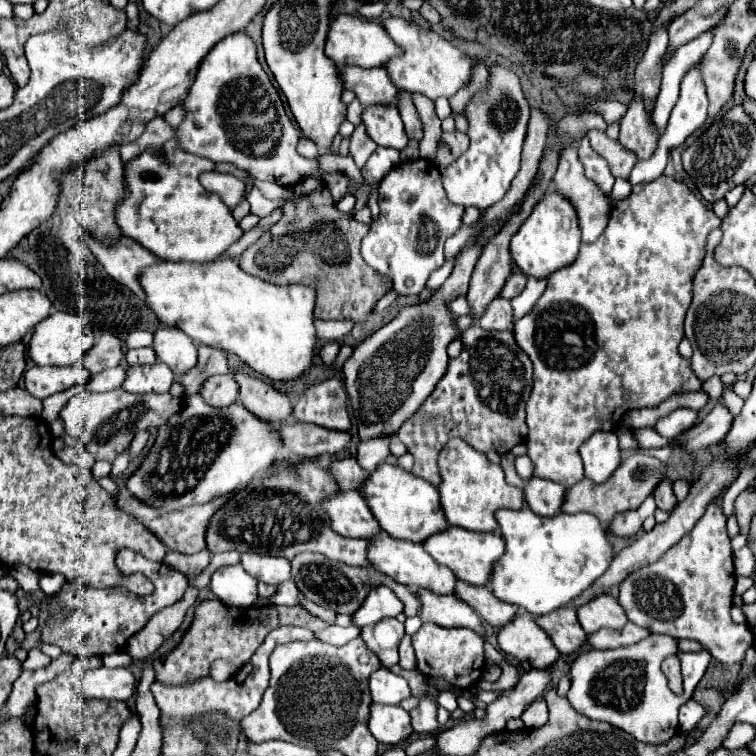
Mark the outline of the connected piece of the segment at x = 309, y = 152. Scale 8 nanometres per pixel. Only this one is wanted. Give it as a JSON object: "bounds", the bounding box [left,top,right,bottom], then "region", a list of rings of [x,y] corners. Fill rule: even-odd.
{"bounds":[298,138,318,158],"region":[[[300,138],[300,144],[298,144],[298,152],[300,152],[302,156],[314,158],[314,156],[318,154],[318,146],[316,146],[312,140],[308,140],[308,138]]]}

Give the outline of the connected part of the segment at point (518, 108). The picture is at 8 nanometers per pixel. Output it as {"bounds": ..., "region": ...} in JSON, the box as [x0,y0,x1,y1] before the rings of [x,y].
{"bounds":[442,64,530,210],"region":[[[494,64],[490,66],[490,86],[472,98],[466,112],[470,124],[470,148],[442,172],[442,182],[450,202],[486,210],[504,198],[512,178],[520,170],[520,152],[530,118],[530,106],[524,98],[518,76],[512,70]]]}

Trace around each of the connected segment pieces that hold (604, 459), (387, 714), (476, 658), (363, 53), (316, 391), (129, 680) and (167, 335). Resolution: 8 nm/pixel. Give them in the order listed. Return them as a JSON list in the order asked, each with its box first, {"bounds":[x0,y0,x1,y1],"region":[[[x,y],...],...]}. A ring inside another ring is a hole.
[{"bounds":[580,432,620,484],"region":[[[594,432],[582,446],[580,456],[584,462],[584,476],[596,484],[604,484],[614,470],[620,466],[620,448],[616,434],[610,432]]]},{"bounds":[370,706,412,744],"region":[[[380,706],[370,708],[370,732],[382,744],[400,744],[412,736],[410,714],[400,706]]]},{"bounds":[412,622,484,688],"region":[[[424,622],[424,628],[412,636],[414,652],[416,652],[416,668],[424,676],[442,676],[454,688],[472,688],[484,672],[484,642],[472,630],[462,628],[442,628],[434,622]]]},{"bounds":[326,14,404,68],"region":[[[340,14],[328,32],[328,42],[326,42],[326,56],[336,64],[336,66],[360,66],[360,68],[380,68],[388,60],[400,56],[404,50],[396,46],[396,42],[386,34],[384,26],[380,20],[364,20],[360,16],[350,16],[350,14]]]},{"bounds":[294,378,350,432],"region":[[[340,378],[324,380],[294,400],[294,420],[346,432],[350,428],[346,402],[348,394]]]},{"bounds":[82,668,136,700],"region":[[[96,668],[82,676],[86,698],[130,700],[136,692],[136,678],[128,668]]]},{"bounds":[154,328,198,374],"region":[[[162,328],[154,334],[154,350],[160,362],[168,364],[174,374],[188,372],[198,360],[198,348],[192,338],[176,328]]]}]

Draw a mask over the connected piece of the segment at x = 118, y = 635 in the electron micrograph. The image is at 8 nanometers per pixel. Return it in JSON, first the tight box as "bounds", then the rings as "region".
{"bounds":[42,550,188,656],"region":[[[118,550],[116,566],[120,568],[122,574],[142,572],[154,584],[156,590],[150,596],[136,596],[136,594],[130,594],[126,588],[96,590],[86,586],[82,578],[68,580],[64,582],[60,592],[54,596],[56,600],[50,606],[50,610],[54,612],[68,612],[68,616],[58,620],[48,616],[42,628],[42,642],[56,644],[62,648],[62,652],[72,652],[76,656],[102,656],[102,654],[120,652],[124,650],[126,640],[136,632],[140,632],[146,626],[146,622],[152,618],[152,614],[178,602],[184,596],[184,590],[188,586],[188,578],[182,572],[162,562],[160,564],[150,562],[142,554],[136,554],[134,550]]]}

